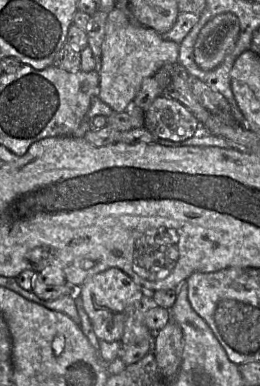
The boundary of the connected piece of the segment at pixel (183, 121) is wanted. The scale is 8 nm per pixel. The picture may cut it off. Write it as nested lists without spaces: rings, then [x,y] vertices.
[[[168,96],[157,97],[143,117],[144,127],[156,138],[181,142],[199,131],[197,118],[179,101]]]

